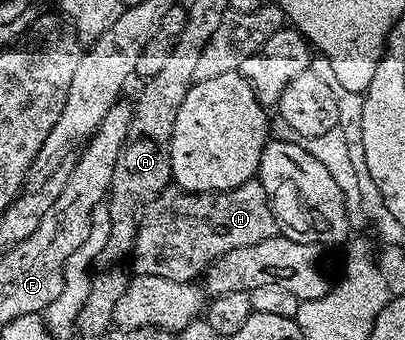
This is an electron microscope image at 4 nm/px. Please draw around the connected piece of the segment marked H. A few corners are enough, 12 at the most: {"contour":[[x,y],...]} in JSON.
{"contour":[[257,180],[167,188],[138,223],[132,270],[194,282],[277,234]]}

